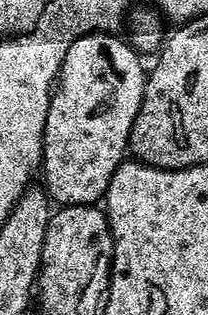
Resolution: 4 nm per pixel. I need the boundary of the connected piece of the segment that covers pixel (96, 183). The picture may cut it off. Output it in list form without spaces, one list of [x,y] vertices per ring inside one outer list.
[[[94,33],[91,35],[80,35],[80,37],[71,45],[71,49],[67,49],[65,60],[61,66],[61,74],[56,80],[55,86],[52,88],[49,96],[49,108],[47,109],[47,121],[45,122],[45,136],[41,138],[41,162],[39,167],[42,172],[45,170],[45,183],[43,182],[43,187],[54,204],[96,204],[108,189],[111,177],[117,172],[117,166],[126,158],[131,125],[139,113],[139,105],[141,104],[141,98],[143,97],[147,71],[144,66],[141,68],[142,56],[138,54],[126,40],[125,43],[117,36],[117,33]]]

